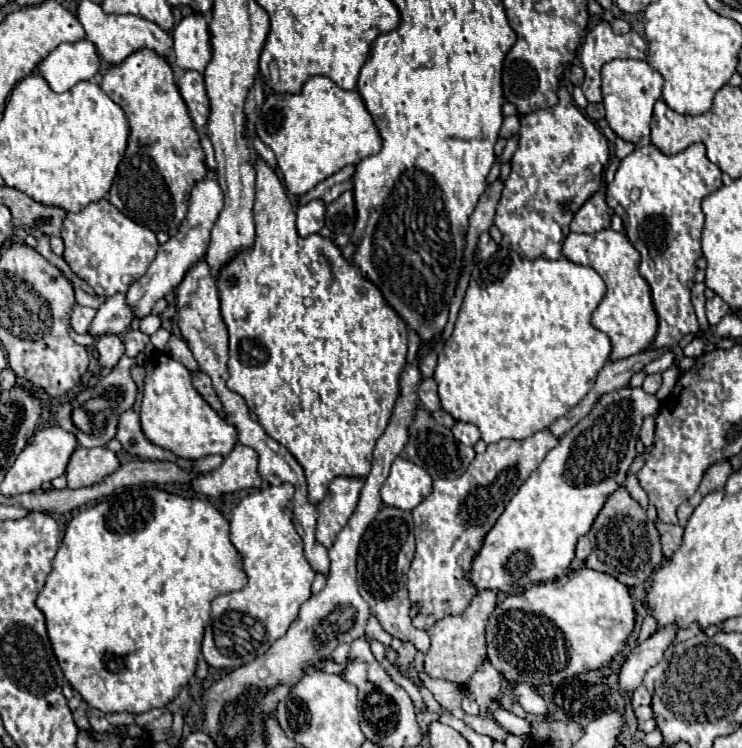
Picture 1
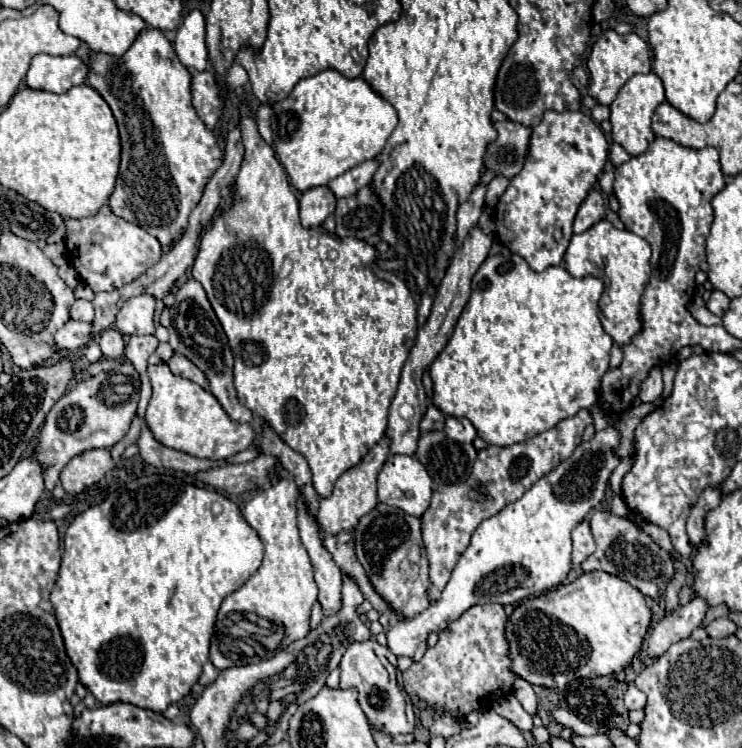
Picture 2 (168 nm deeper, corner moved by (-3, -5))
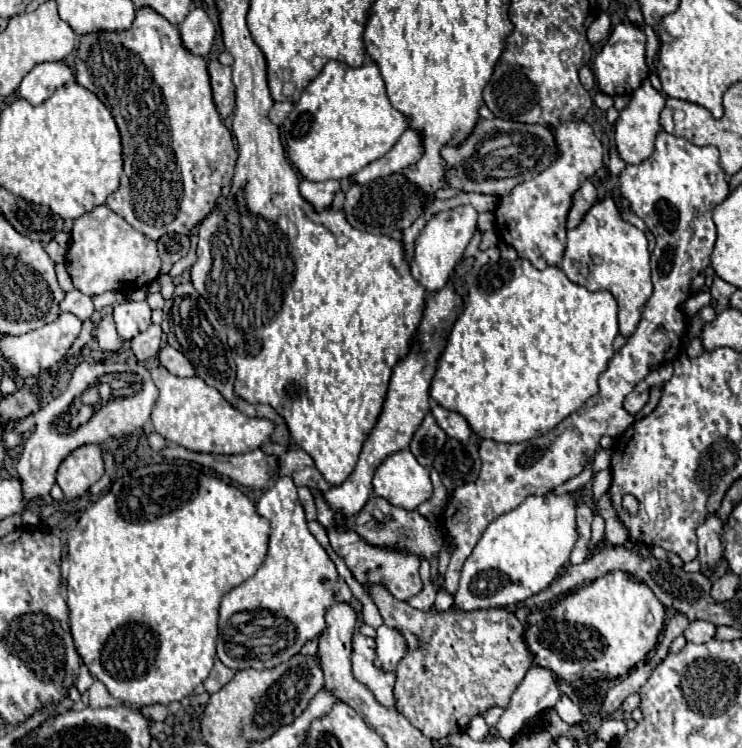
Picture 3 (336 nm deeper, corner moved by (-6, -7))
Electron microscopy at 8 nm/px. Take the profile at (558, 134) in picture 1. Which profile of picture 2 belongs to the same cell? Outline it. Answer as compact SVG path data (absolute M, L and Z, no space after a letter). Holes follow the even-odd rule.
M545 112L545 118L541 120L541 124L533 128L525 166L515 178L511 178L505 194L501 196L495 208L495 214L497 214L495 226L497 226L497 238L513 254L519 254L521 258L525 258L535 272L543 272L549 266L561 264L563 254L573 236L573 218L577 214L577 208L585 200L599 172L603 170L607 162L607 150L609 146L601 128L583 112L563 112L563 114Z

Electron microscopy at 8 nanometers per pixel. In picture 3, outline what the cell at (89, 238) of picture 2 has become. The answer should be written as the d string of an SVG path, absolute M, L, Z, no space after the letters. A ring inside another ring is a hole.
M96 206L74 220L72 240L66 256L66 270L74 286L86 294L96 296L108 290L128 292L150 284L160 272L160 258L156 242L132 228L124 218L114 214L108 206Z

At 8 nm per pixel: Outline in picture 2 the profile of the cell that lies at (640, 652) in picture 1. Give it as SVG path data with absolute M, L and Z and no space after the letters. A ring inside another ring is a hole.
M701 596L693 598L689 604L681 606L671 616L663 618L647 638L647 656L659 658L673 642L687 638L695 628L703 624L703 618L709 610L709 604L701 600Z

